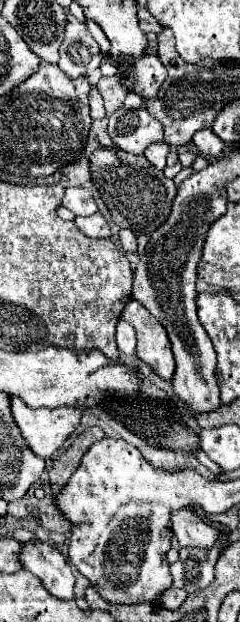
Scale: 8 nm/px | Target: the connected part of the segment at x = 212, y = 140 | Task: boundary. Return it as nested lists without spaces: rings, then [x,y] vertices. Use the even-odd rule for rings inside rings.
[[[208,128],[196,132],[192,142],[196,144],[196,148],[198,148],[198,152],[202,156],[216,156],[216,154],[220,154],[224,150],[224,142],[212,130],[208,130]]]

